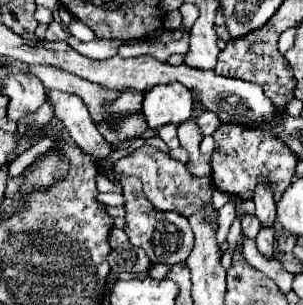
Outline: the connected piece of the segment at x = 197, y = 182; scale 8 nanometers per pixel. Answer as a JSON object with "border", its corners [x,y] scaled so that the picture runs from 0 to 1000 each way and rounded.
{"border":[[[465,479],[432,511],[386,525],[386,557],[406,570],[465,584],[472,630],[479,630],[485,656],[498,656],[498,669],[538,695],[545,689],[584,689],[584,695],[604,695],[624,708],[630,695],[644,695],[644,682],[663,682],[670,669],[696,662],[696,636],[710,623],[690,577],[683,584],[630,577],[604,531],[558,518],[545,498],[531,498],[505,479]]]}

